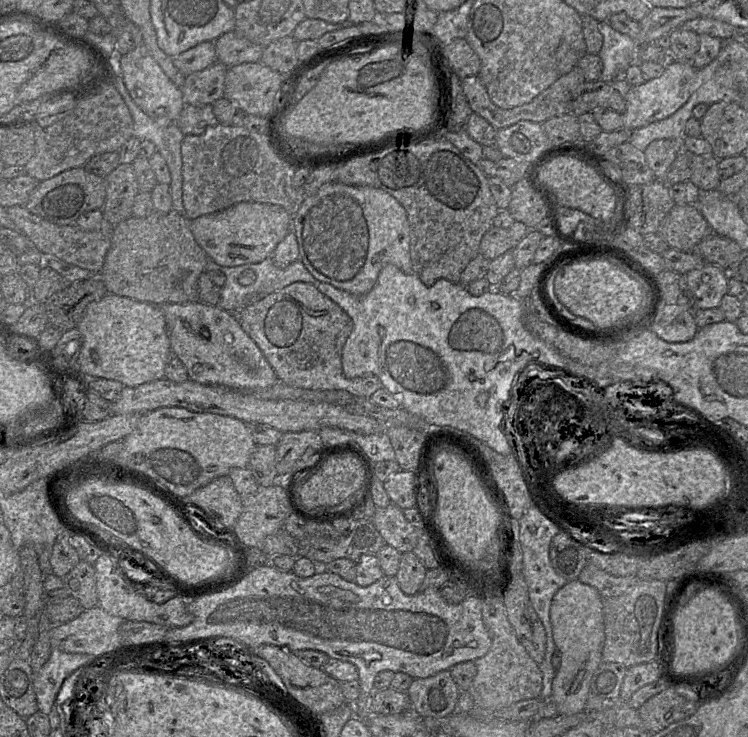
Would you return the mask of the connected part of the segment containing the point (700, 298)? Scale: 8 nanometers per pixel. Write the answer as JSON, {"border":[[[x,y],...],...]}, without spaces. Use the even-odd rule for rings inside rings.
{"border":[[[711,263],[684,274],[685,281],[694,297],[694,310],[719,308],[722,298],[728,293],[729,274],[726,270]]]}

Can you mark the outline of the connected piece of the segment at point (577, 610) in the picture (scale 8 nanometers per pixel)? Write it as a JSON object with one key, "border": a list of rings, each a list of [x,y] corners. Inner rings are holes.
{"border":[[[578,579],[569,581],[554,595],[550,618],[553,639],[561,652],[561,664],[552,683],[552,700],[559,714],[573,715],[585,711],[592,676],[602,663],[605,626],[599,592]]]}

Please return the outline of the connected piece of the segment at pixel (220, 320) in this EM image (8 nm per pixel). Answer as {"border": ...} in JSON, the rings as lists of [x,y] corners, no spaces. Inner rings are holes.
{"border":[[[201,301],[160,305],[166,320],[172,353],[185,365],[189,379],[253,392],[274,385],[278,378],[266,357],[241,327],[236,313]]]}

